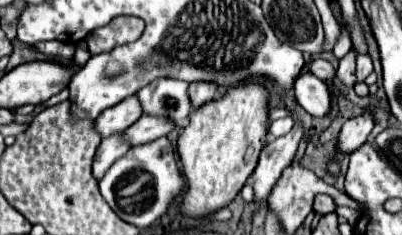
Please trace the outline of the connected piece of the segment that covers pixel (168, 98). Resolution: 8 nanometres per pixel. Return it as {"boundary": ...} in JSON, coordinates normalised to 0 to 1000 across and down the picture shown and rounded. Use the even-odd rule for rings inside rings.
{"boundary":[[[386,336],[371,370],[356,370],[341,413],[361,481],[450,515],[475,481],[465,370],[470,353],[450,336]]]}

